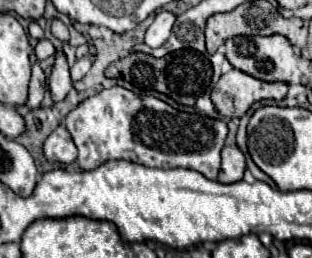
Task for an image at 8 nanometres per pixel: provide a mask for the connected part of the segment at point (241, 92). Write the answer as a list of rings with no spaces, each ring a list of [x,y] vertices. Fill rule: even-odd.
[[[230,70],[220,76],[212,90],[212,102],[222,118],[242,118],[258,100],[280,102],[288,86],[280,82],[262,82],[240,70]]]

